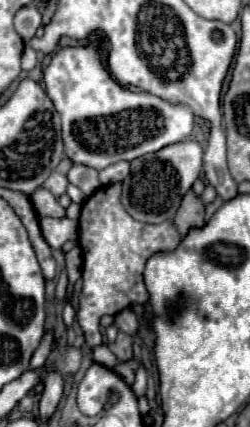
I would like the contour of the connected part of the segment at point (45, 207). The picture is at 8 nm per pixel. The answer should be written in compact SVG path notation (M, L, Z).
M45 187L37 189L33 195L31 195L31 201L33 201L33 207L37 209L37 213L41 217L63 217L65 215L65 209L57 203L57 199L53 197L53 193Z

